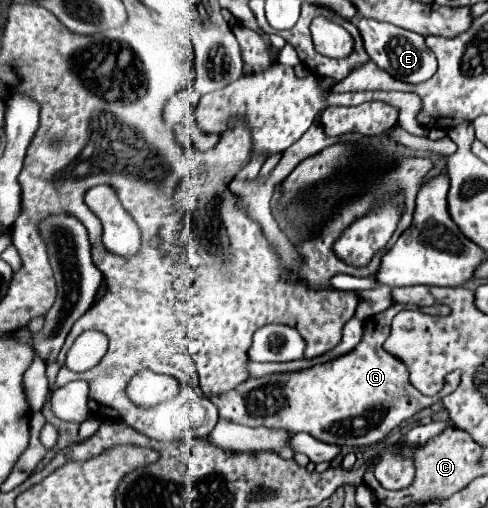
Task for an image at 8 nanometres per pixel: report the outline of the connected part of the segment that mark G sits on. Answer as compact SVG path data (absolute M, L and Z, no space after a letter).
M395 304L387 312L381 312L379 316L367 320L361 344L341 358L301 372L251 378L239 384L235 390L217 396L213 402L219 406L219 414L225 420L243 426L309 432L313 438L337 446L361 448L381 442L393 428L413 418L419 410L433 406L443 396L451 394L461 380L459 370L451 372L445 380L443 390L431 398L423 396L411 386L407 366L383 350L383 342L389 336L391 320L399 310L401 304Z

